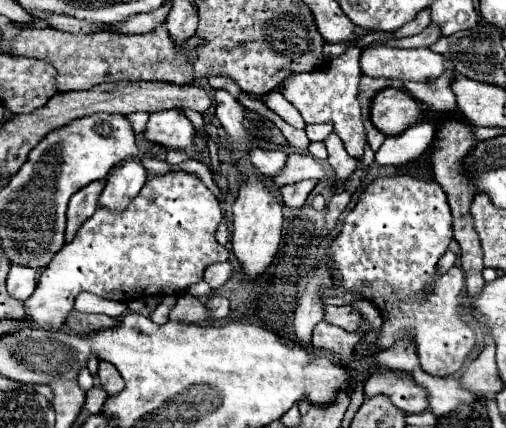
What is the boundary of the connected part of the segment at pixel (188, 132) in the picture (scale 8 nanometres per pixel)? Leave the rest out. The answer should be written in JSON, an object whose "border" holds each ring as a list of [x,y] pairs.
{"border":[[[180,110],[152,112],[144,134],[150,142],[180,150],[194,148],[194,140],[198,136],[190,118],[186,118]]]}

